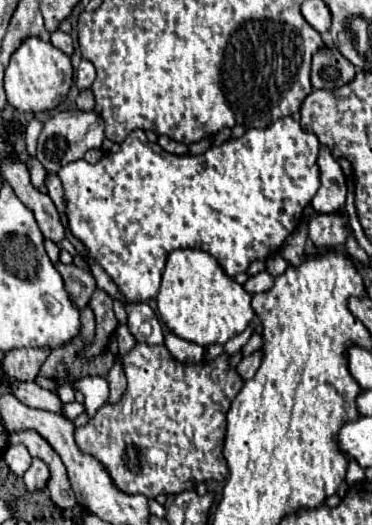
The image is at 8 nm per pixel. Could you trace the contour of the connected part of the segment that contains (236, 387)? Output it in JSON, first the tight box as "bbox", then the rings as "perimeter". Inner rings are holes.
{"bbox":[76,343,244,499],"perimeter":[[[136,343],[130,353],[120,357],[124,361],[128,387],[116,405],[104,403],[84,427],[76,429],[80,451],[96,457],[110,473],[114,485],[128,495],[140,493],[154,499],[162,493],[194,489],[200,481],[224,481],[228,477],[228,465],[222,455],[226,413],[244,385],[236,369],[228,367],[228,355],[222,353],[208,365],[180,365],[170,357],[164,345],[148,347],[146,343]]]}

